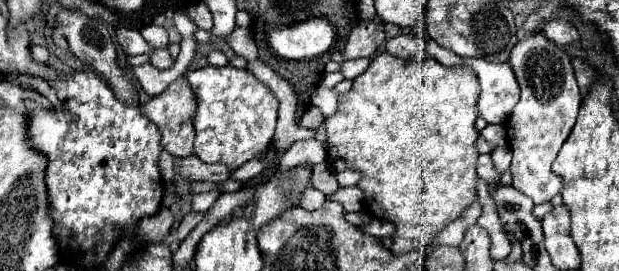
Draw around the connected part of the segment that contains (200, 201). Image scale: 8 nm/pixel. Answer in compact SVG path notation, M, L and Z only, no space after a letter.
M216 190L216 192L206 192L206 194L198 194L196 198L194 198L194 202L192 202L192 210L194 212L206 212L212 204L214 204L214 200L220 196L220 192Z

